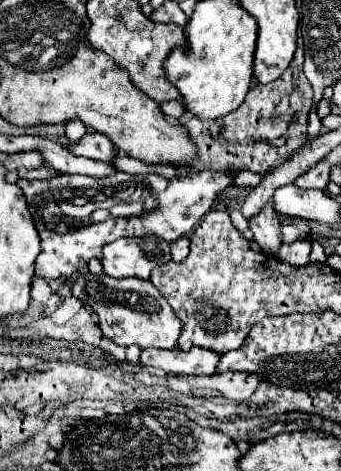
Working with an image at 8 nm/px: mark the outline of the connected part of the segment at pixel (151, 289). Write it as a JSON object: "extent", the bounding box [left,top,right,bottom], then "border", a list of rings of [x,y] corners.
{"extent":[71,273,181,349],"border":[[[83,273],[75,279],[71,293],[97,313],[101,333],[117,345],[137,345],[141,349],[173,349],[177,345],[177,337],[181,333],[181,319],[173,313],[169,303],[163,299],[163,295],[151,281],[137,277],[113,279],[109,275]]]}

